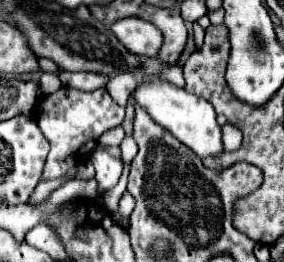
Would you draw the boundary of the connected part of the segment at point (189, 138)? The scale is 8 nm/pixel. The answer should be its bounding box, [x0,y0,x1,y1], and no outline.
[132,80,224,158]

